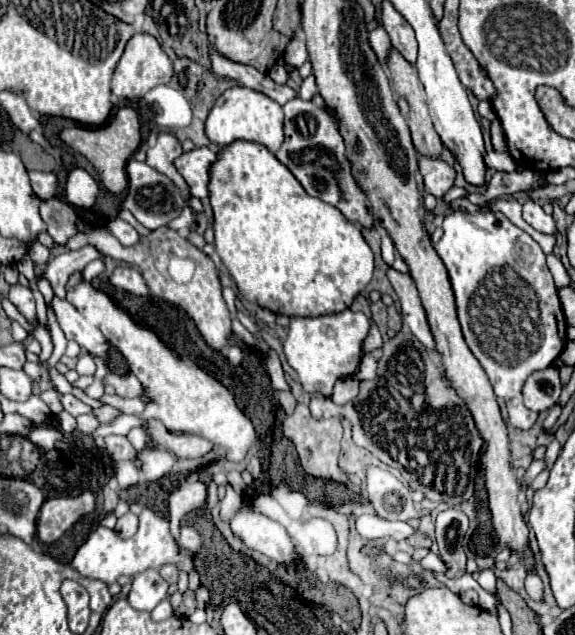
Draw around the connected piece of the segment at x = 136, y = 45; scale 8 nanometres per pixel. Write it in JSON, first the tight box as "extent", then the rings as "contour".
{"extent":[112,32,174,100],"contour":[[[140,32],[128,40],[124,54],[112,74],[112,94],[122,100],[138,100],[138,98],[144,98],[146,92],[152,90],[154,86],[168,84],[172,74],[174,74],[172,62],[168,54],[160,48],[158,40],[146,32]]]}

